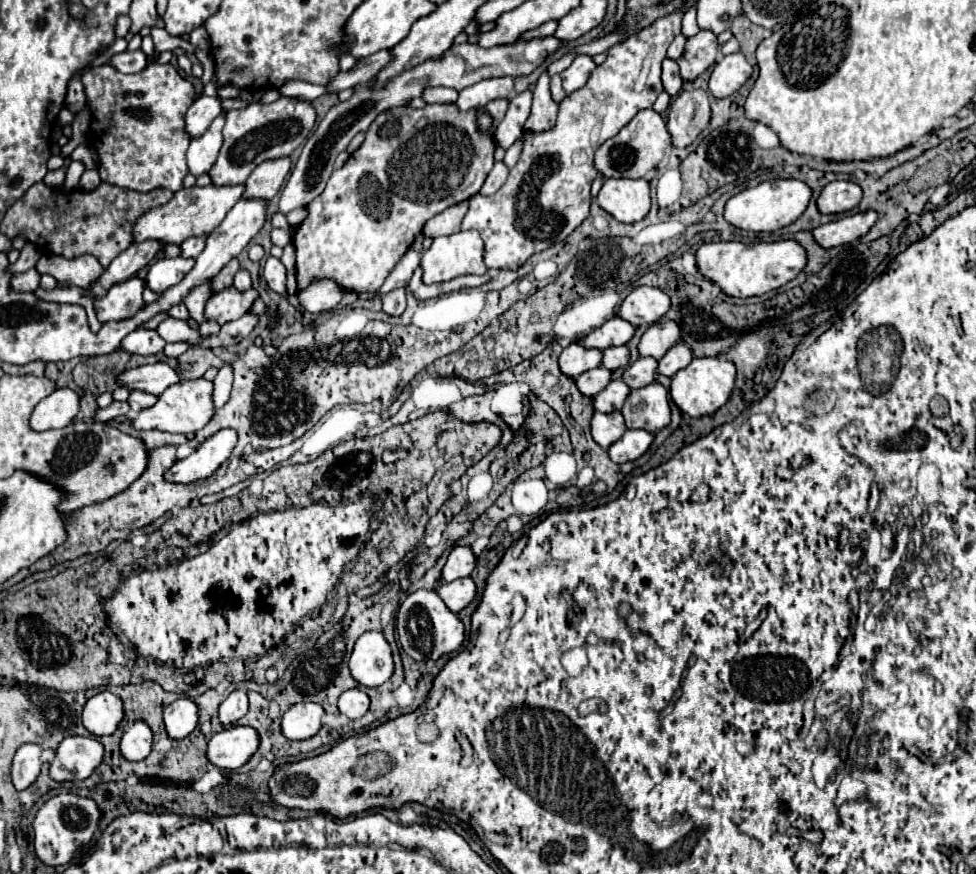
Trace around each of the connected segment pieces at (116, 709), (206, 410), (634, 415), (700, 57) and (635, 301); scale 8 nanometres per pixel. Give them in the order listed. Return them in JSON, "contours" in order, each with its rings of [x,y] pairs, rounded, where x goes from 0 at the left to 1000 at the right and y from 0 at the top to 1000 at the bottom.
{"contours":[[[[103,791],[87,804],[85,830],[99,843],[116,841],[126,825],[126,818],[126,802],[114,791]]],[[[206,431],[200,436],[185,436],[185,438],[169,445],[157,466],[144,470],[136,479],[136,486],[138,486],[138,491],[163,491],[163,493],[173,493],[173,495],[200,495],[216,482],[218,473],[220,473],[218,438]]],[[[671,436],[663,443],[647,447],[636,473],[642,491],[661,491],[665,495],[677,493],[688,484],[683,445]]],[[[716,35],[712,42],[704,45],[702,58],[696,65],[696,84],[700,93],[712,93],[735,63],[735,42],[728,35]]],[[[653,328],[640,340],[634,354],[634,363],[651,374],[669,372],[685,356],[685,351],[688,351],[688,342],[677,331]]]]}

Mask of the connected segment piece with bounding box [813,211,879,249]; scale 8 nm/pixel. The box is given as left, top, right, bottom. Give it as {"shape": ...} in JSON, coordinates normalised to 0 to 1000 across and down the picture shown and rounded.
{"shape":[[[897,241],[870,246],[870,248],[864,248],[864,251],[858,251],[858,253],[851,253],[847,257],[833,262],[833,271],[845,285],[868,280],[868,278],[884,271],[897,257],[899,248],[901,246]]]}

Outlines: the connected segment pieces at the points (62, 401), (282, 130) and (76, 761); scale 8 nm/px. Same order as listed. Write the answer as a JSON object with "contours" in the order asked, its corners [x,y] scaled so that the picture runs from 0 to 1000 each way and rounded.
{"contours":[[[[69,443],[58,445],[38,461],[32,475],[32,489],[36,493],[69,489],[75,484],[79,473],[81,473],[81,450]]],[[[288,111],[282,118],[257,118],[249,125],[239,125],[231,129],[233,138],[228,145],[228,168],[220,189],[214,193],[216,212],[249,212],[257,196],[278,182],[296,180],[306,166],[310,166],[323,143],[323,125],[321,120],[300,113]]],[[[69,843],[63,848],[52,873],[56,894],[85,894],[106,871],[106,852],[95,843]]]]}

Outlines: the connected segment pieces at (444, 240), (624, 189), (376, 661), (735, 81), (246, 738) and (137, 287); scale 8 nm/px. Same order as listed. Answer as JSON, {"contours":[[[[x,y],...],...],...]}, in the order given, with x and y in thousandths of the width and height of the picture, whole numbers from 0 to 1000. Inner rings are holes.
{"contours":[[[[470,264],[460,271],[448,271],[440,285],[431,287],[431,308],[433,308],[433,322],[435,326],[462,322],[472,315],[495,315],[499,312],[499,305],[495,303],[495,276],[489,264]]],[[[622,205],[612,232],[634,255],[653,255],[667,237],[665,209],[661,205]]],[[[376,722],[366,731],[358,765],[360,772],[374,786],[388,786],[403,772],[401,740],[392,724]]],[[[749,61],[733,72],[726,88],[726,104],[735,113],[743,113],[755,106],[761,95],[772,86],[772,77],[765,72],[761,61]]],[[[235,832],[214,848],[212,868],[224,880],[245,880],[263,859],[265,839],[259,832]]],[[[134,317],[126,324],[120,324],[112,331],[106,342],[97,344],[99,365],[103,370],[124,367],[136,363],[147,351],[147,328],[149,322],[144,317]]]]}

